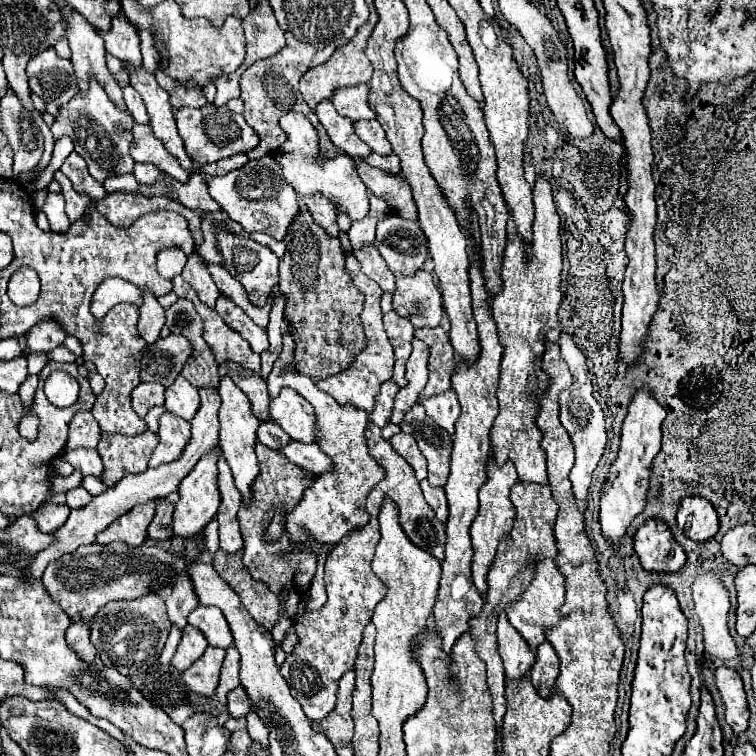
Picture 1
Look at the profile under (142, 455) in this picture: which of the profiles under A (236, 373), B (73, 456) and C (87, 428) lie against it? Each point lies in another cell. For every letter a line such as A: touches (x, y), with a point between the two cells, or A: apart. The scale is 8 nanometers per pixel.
A: apart
B: touches (101, 461)
C: touches (98, 440)

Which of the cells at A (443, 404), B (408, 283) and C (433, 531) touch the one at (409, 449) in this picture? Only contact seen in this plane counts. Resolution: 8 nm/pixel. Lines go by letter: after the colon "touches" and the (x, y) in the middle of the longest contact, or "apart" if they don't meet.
A: apart
B: apart
C: touches (404, 459)

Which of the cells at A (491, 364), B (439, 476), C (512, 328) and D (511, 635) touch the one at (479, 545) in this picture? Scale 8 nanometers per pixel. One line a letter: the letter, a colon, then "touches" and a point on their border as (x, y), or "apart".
A: touches (470, 534)
B: apart
C: touches (504, 464)
D: apart

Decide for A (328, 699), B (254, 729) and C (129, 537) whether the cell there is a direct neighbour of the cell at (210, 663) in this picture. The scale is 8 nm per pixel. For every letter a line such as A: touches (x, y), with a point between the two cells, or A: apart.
A: apart
B: apart
C: apart

